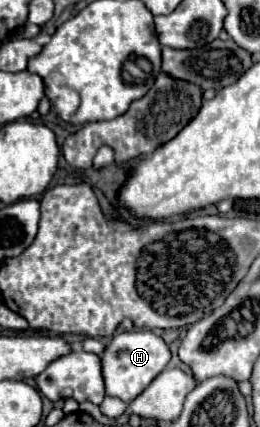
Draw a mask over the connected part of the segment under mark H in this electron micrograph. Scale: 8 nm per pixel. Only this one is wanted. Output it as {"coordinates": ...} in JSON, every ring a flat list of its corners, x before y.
{"coordinates":[[121,332,107,342,99,358,105,378,105,394,129,404,167,366,167,362,171,360,171,352,163,338,155,336,153,332]]}

